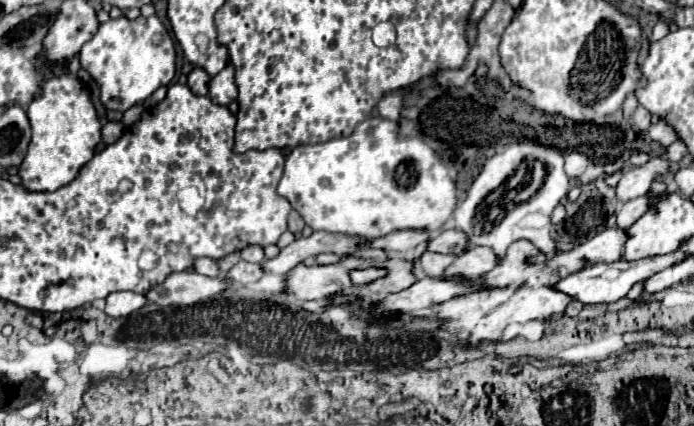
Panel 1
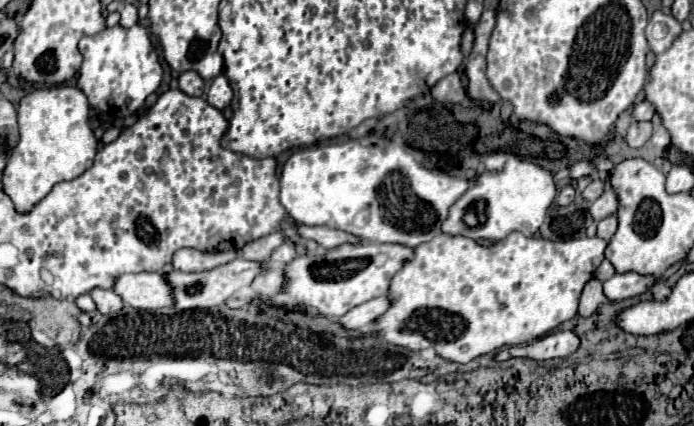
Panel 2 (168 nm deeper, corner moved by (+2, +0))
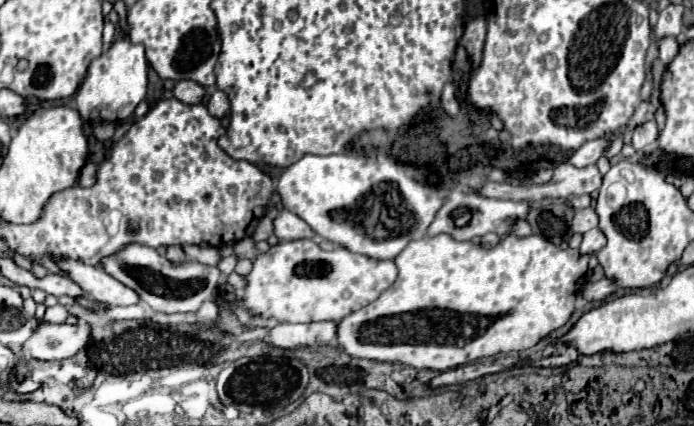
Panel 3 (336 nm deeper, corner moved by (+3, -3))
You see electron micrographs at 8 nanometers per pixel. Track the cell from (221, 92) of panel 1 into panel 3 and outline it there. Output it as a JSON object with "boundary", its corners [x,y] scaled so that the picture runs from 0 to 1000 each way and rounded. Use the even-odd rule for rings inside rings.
{"boundary":[[[311,209],[311,214],[303,223],[297,251],[300,251],[300,261],[303,261],[308,275],[314,275],[314,279],[331,265],[331,237],[329,237],[326,218],[317,214],[317,209]]]}

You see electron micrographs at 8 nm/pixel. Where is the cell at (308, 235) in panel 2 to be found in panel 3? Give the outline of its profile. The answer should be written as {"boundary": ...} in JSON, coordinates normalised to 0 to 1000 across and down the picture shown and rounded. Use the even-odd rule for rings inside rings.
{"boundary":[[[403,495],[401,514],[395,514],[395,552],[406,566],[412,561],[450,561],[455,556],[447,528],[418,495]]]}

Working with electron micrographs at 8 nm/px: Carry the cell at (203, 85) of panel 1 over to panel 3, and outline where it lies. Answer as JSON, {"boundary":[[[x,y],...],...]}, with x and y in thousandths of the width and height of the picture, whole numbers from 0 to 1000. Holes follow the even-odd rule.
{"boundary":[[[256,190],[251,204],[251,228],[262,242],[288,242],[294,218],[294,204],[280,190]]]}

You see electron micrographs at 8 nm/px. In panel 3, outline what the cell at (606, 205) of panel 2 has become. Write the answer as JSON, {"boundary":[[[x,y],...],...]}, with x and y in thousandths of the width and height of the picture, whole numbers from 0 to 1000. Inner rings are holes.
{"boundary":[[[844,486],[844,491],[830,495],[821,533],[827,547],[844,547],[844,542],[862,533],[862,505],[859,505],[856,486]]]}

